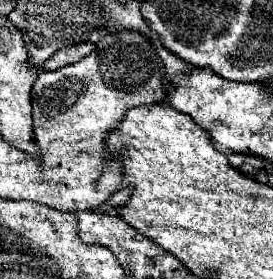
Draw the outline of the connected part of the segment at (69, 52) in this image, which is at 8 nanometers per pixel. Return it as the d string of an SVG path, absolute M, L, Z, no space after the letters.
M80 43L80 45L64 47L64 49L56 51L48 61L44 61L44 63L40 65L40 71L52 71L52 69L60 69L60 67L78 63L78 61L82 61L84 57L88 57L94 49L96 49L94 43Z

